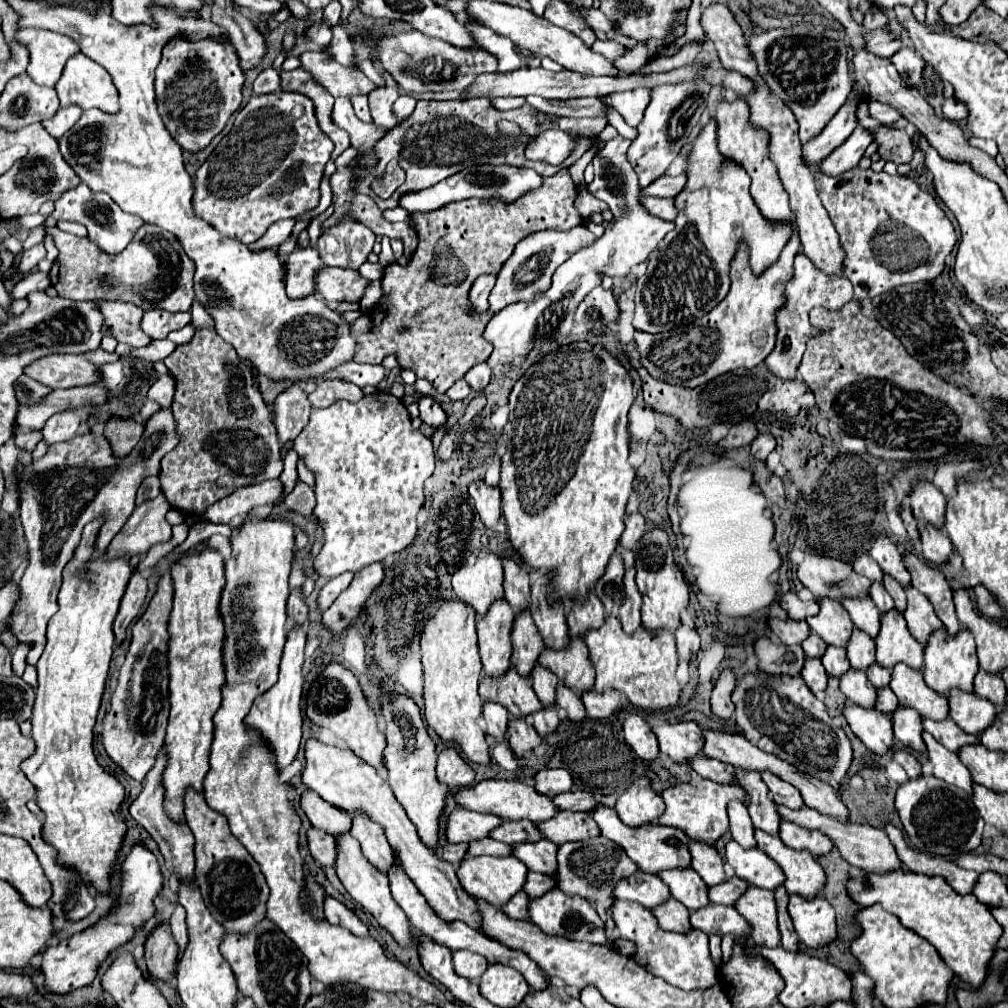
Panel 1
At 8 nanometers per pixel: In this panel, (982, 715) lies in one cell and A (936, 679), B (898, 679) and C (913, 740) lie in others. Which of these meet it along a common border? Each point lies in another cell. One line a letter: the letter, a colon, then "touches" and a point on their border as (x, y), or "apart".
A: touches (960, 690)
B: touches (948, 706)
C: apart

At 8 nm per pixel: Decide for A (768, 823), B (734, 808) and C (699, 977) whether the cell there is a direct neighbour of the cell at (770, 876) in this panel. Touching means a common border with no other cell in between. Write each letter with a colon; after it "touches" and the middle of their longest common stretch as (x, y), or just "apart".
A: apart
B: touches (743, 846)
C: apart

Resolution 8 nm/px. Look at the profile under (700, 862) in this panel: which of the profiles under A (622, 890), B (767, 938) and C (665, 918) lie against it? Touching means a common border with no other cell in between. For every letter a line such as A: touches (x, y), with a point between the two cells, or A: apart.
A: apart
B: apart
C: apart

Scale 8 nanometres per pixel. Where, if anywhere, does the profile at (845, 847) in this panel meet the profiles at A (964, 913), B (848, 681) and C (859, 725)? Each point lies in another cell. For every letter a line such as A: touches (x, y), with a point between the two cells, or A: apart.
A: touches (885, 873)
B: apart
C: apart

